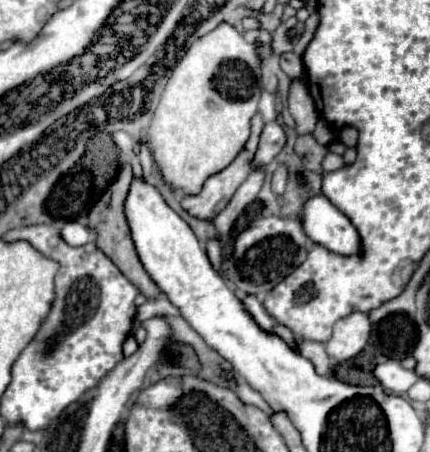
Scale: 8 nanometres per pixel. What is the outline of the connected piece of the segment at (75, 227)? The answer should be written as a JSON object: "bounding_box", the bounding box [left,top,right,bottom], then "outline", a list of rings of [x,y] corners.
{"bounding_box":[62,219,94,247],"outline":[[[76,219],[76,221],[66,221],[64,227],[62,227],[62,237],[66,243],[78,247],[78,245],[84,245],[84,243],[90,243],[94,239],[92,231],[86,227],[86,221],[84,219]]]}

